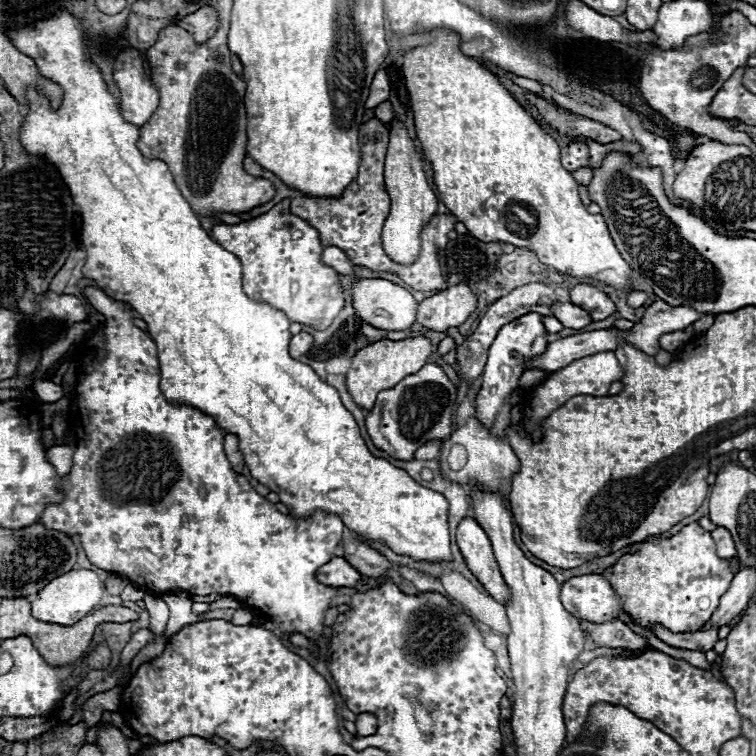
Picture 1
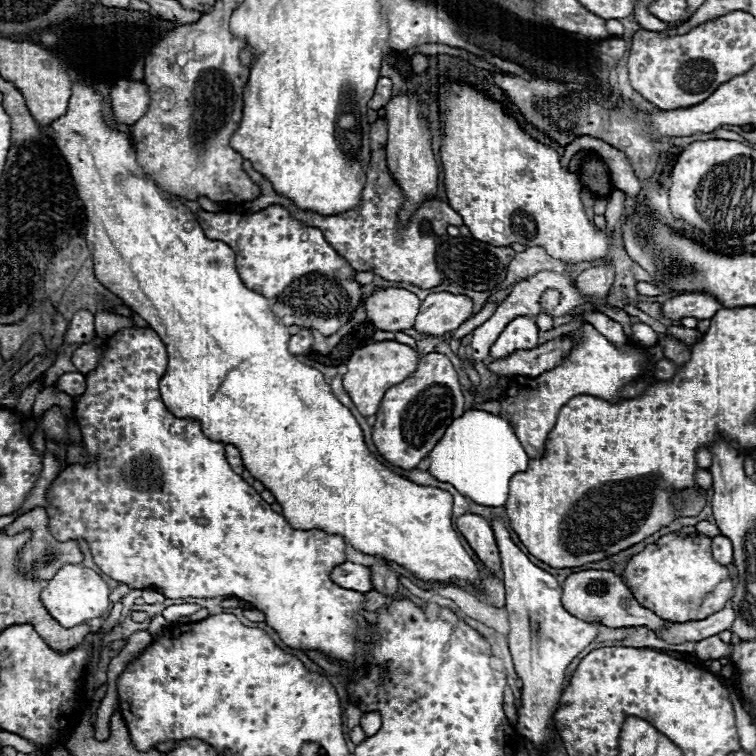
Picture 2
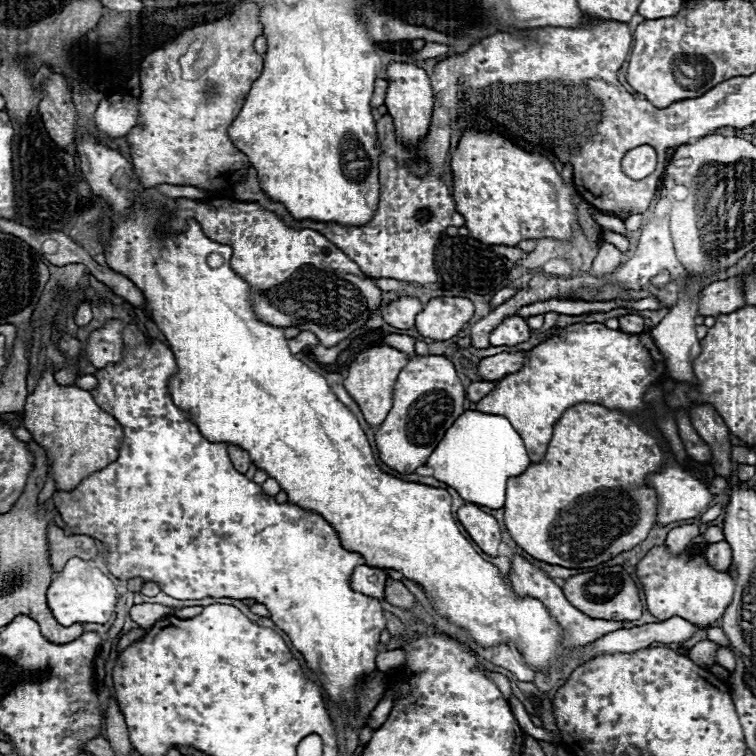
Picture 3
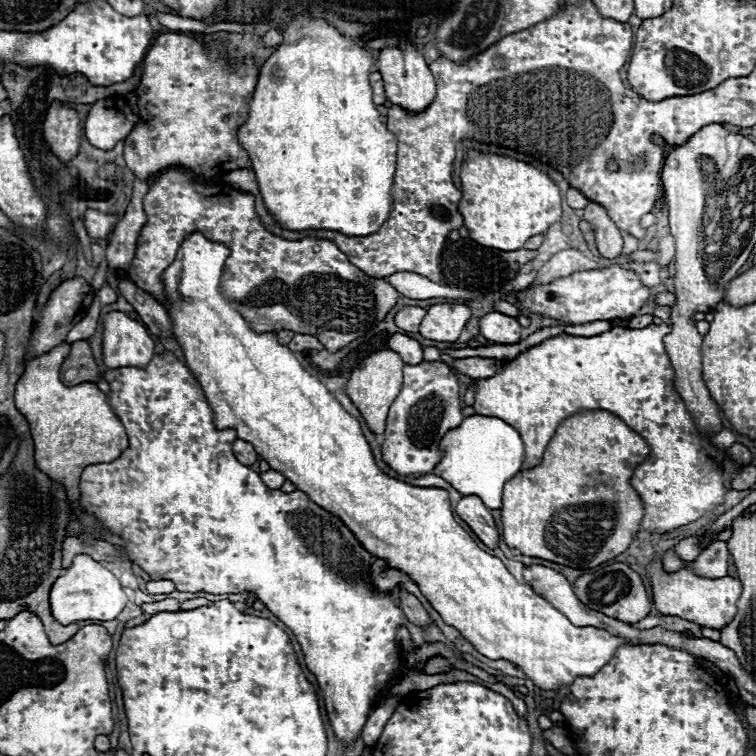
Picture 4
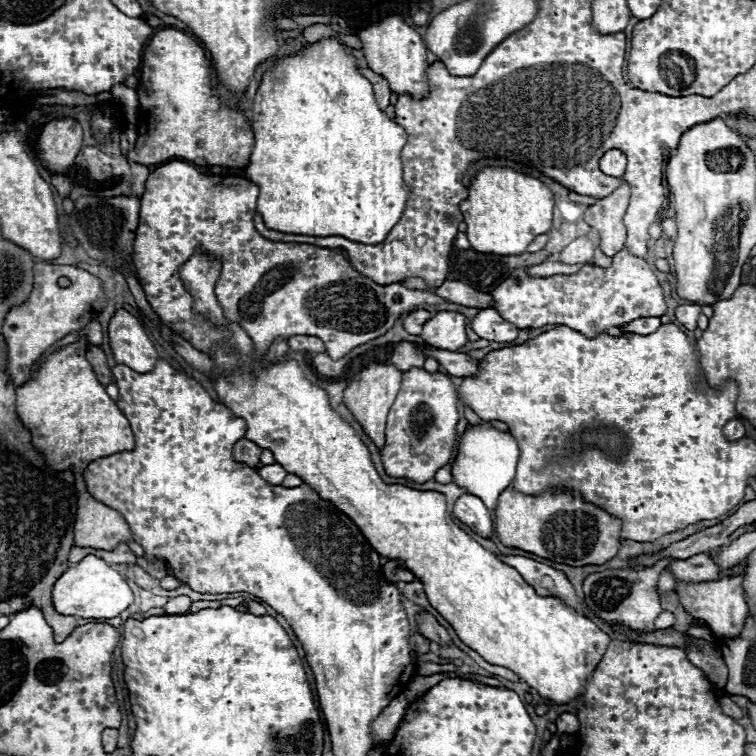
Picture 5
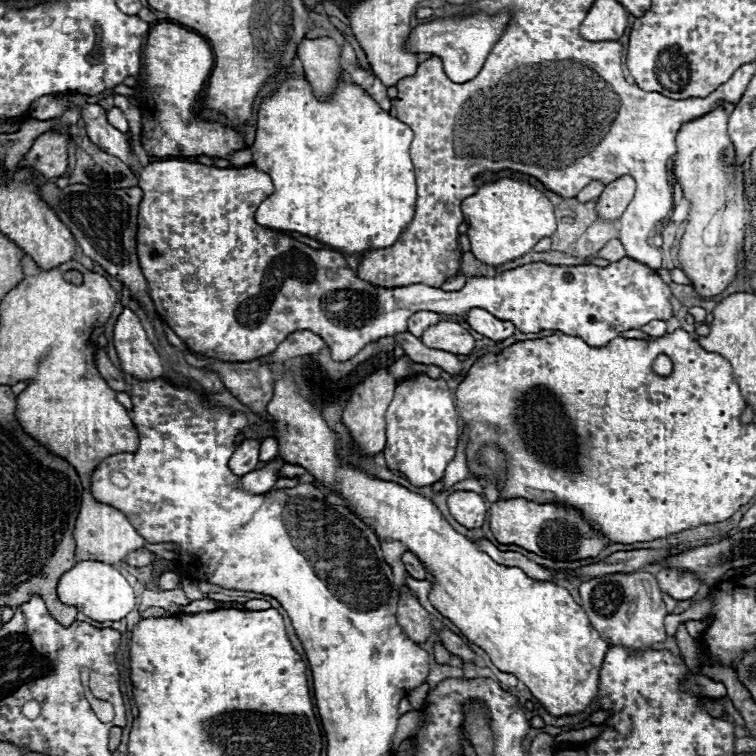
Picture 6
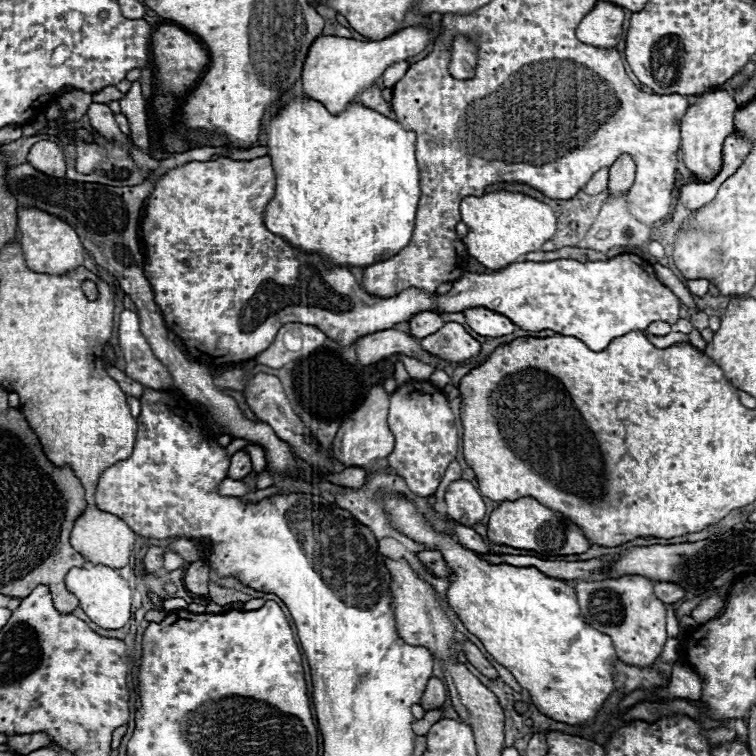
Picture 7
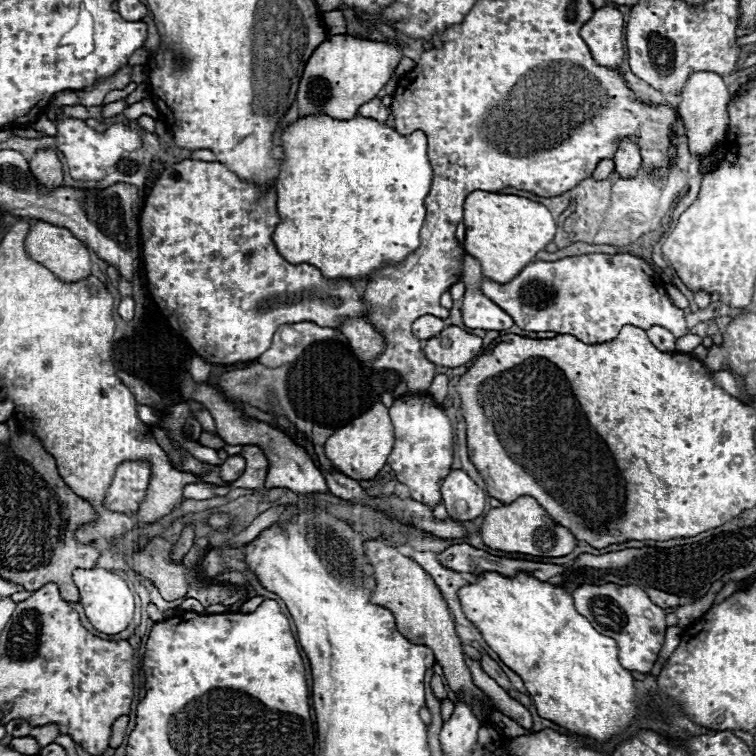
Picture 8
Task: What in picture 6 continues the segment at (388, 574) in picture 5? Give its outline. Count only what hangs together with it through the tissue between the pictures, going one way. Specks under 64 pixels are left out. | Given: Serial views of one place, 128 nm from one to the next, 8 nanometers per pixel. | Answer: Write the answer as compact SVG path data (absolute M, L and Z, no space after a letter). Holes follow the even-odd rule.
M406 552L406 554L402 556L402 562L404 562L404 566L406 566L406 570L408 570L408 574L410 574L412 578L416 578L416 580L426 580L426 578L428 578L428 572L424 570L422 562L420 562L412 552Z

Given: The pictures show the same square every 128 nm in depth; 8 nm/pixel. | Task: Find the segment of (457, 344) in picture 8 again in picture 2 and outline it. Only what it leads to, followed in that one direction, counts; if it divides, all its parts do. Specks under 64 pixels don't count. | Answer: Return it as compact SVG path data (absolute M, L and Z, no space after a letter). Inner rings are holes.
M430 294L416 316L414 328L430 336L446 336L472 316L472 300L464 294Z

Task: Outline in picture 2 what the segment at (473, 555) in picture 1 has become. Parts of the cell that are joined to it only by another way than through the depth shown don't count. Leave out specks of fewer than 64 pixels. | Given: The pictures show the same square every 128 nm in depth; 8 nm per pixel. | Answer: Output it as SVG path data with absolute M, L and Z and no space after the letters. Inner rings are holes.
M464 514L456 520L456 526L460 534L466 538L478 560L490 570L492 574L500 576L500 556L498 556L498 546L494 540L494 532L490 522L484 516L478 514Z

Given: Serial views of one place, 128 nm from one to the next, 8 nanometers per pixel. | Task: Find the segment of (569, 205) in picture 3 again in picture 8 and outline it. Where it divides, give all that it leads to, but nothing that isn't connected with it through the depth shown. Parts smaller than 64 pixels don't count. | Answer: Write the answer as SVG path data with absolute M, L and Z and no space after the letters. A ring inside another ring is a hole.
M472 192L464 200L464 224L466 252L482 264L486 278L500 284L512 280L524 264L532 262L536 254L552 242L556 232L556 222L546 206L522 196L494 192Z

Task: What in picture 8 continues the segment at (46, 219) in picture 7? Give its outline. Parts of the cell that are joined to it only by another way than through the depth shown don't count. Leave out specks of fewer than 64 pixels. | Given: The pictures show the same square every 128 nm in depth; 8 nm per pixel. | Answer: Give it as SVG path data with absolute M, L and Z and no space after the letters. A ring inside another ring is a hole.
M34 220L30 224L28 234L26 234L24 248L32 260L36 260L42 266L46 266L48 270L52 270L62 282L78 282L82 278L90 276L92 262L90 262L88 248L78 238L74 238L74 234L68 228L54 226L54 224L44 222L44 220Z

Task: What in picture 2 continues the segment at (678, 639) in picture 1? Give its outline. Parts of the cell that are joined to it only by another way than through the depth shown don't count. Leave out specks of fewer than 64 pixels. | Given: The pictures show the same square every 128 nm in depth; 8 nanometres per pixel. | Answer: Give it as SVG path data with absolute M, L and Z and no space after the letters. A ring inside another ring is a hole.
M584 570L570 574L564 584L564 594L562 594L562 604L564 608L586 622L598 622L608 628L628 628L628 626L646 626L650 630L660 630L666 628L668 624L658 618L652 610L640 606L636 598L628 592L626 584L620 580L618 574L608 572L608 570ZM710 636L696 642L694 654L698 660L714 660L714 658L730 656L730 650L728 650L728 644L724 644L718 636Z

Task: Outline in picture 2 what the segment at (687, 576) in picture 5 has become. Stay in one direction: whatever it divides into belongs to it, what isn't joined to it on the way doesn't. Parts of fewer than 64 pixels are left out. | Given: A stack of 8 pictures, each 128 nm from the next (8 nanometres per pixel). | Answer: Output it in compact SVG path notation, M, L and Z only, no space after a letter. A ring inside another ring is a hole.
M714 536L712 538L712 554L714 554L714 560L720 562L720 564L730 564L732 562L732 544L726 536Z

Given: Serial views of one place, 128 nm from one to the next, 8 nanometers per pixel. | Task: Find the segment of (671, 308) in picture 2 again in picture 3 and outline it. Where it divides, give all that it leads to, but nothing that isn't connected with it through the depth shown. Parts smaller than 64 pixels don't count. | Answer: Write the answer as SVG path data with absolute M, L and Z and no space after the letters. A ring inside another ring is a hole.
M728 278L708 284L698 294L698 314L700 316L720 316L730 314L744 306L742 278Z

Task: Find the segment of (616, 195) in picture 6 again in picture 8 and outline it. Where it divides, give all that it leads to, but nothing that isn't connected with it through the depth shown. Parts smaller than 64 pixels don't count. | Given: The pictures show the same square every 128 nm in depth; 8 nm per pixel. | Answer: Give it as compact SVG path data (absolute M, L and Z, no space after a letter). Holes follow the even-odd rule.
M622 140L614 156L614 172L620 178L634 178L640 170L640 150L632 140Z

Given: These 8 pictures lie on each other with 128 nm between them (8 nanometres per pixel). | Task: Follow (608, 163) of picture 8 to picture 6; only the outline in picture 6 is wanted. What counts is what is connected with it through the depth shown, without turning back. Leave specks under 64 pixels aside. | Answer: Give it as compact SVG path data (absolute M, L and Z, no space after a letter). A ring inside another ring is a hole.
M596 182L596 184L590 184L588 188L584 188L576 198L578 198L580 202L592 202L592 200L598 200L598 196L602 194L602 190L604 190L604 184Z

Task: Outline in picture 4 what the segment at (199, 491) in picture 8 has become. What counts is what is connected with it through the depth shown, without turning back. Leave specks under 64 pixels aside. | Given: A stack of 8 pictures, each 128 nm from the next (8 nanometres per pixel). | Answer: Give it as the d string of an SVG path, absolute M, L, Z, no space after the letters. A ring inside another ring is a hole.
M268 470L266 474L262 474L262 480L268 488L280 488L284 484L284 476L276 470Z

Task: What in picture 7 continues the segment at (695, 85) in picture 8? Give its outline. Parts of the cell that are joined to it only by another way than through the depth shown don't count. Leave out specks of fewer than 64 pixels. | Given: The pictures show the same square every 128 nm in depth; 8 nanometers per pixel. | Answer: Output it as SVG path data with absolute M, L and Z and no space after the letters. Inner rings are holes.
M712 90L704 96L696 96L698 102L692 104L680 124L682 142L680 148L684 152L684 166L692 172L698 182L712 182L722 170L722 146L728 134L734 132L734 112L738 104L734 102L728 90Z

